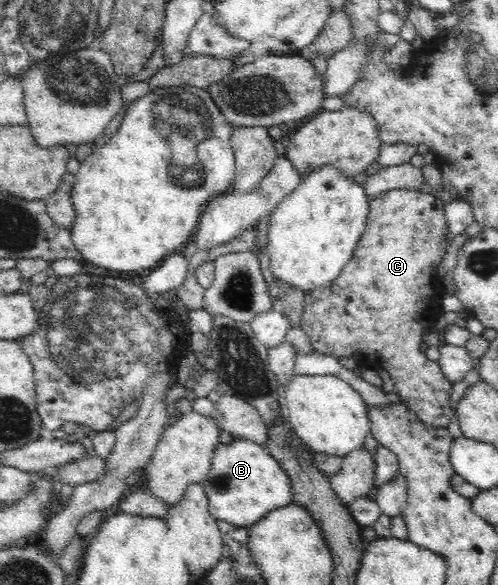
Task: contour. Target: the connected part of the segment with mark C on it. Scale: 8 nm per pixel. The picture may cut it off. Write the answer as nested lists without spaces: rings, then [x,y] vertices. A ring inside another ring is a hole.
[[[394,189],[382,193],[381,196],[376,196],[369,200],[369,213],[365,221],[365,230],[362,232],[359,243],[354,251],[354,256],[351,257],[348,264],[344,266],[342,274],[334,281],[334,284],[328,285],[326,288],[308,292],[304,296],[303,304],[304,311],[302,320],[300,320],[300,328],[306,332],[310,343],[314,346],[315,351],[321,352],[332,357],[354,357],[358,361],[364,361],[368,366],[380,365],[381,369],[386,369],[390,373],[392,380],[396,383],[396,388],[400,400],[406,404],[406,408],[410,408],[420,420],[425,424],[437,427],[447,428],[450,425],[452,417],[455,416],[454,409],[450,407],[450,393],[452,384],[444,378],[439,365],[436,361],[429,361],[429,359],[420,351],[422,344],[422,335],[428,331],[426,328],[426,321],[437,322],[436,317],[430,315],[442,315],[440,312],[440,304],[436,299],[440,293],[444,293],[443,286],[440,284],[437,267],[442,263],[442,259],[446,259],[447,251],[450,251],[450,241],[446,241],[446,222],[444,221],[444,203],[438,198],[437,194],[426,194],[416,190]]]

